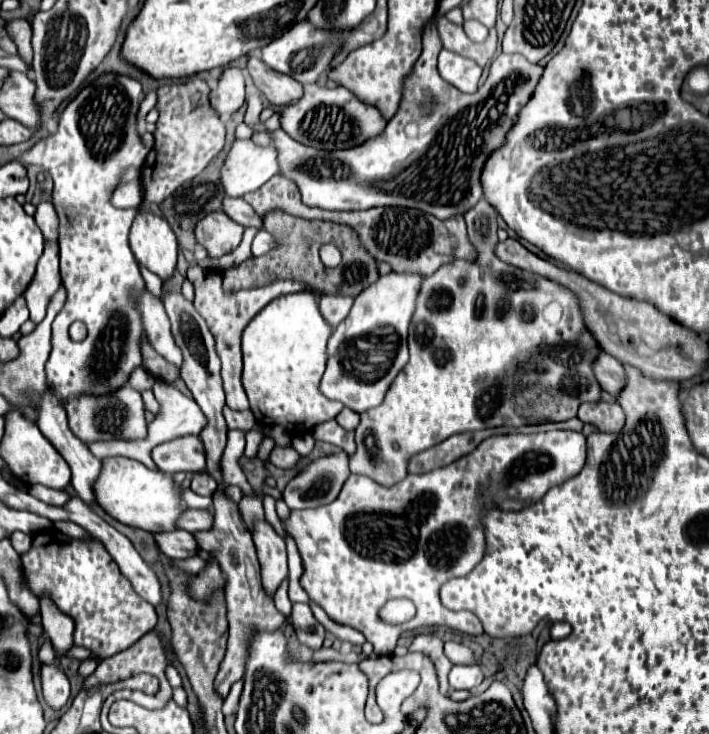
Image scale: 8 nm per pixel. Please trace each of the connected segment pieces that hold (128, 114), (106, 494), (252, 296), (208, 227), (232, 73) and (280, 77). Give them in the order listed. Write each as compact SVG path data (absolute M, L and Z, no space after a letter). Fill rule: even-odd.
M104 72L100 74L96 80L92 80L90 84L86 84L68 104L66 108L60 112L60 122L58 122L58 130L56 134L36 142L30 150L26 150L24 154L18 156L18 160L24 164L24 166L30 166L30 164L36 164L36 166L42 166L54 180L54 190L52 190L52 204L56 208L56 214L58 214L58 220L60 220L60 226L58 226L58 244L60 244L60 274L62 274L62 284L66 288L66 304L64 308L60 310L60 314L56 316L54 324L52 324L52 354L46 362L46 384L54 390L54 394L58 398L72 398L72 396L84 396L84 394L96 394L96 396L104 396L104 394L112 394L116 392L118 388L122 388L124 384L128 384L130 380L130 374L142 366L142 338L144 338L144 324L142 324L142 318L140 318L140 310L138 310L138 294L142 294L146 290L146 284L144 284L144 278L140 274L140 268L138 268L138 262L134 260L134 254L128 246L128 234L130 234L130 226L138 214L136 208L128 208L128 210L118 210L110 204L110 198L118 186L118 182L122 180L124 172L130 168L130 166L136 166L136 168L142 168L144 166L144 160L148 156L148 150L142 142L142 134L138 132L138 124L136 124L136 114L138 114L138 106L142 102L142 84L136 80L136 78L130 78L126 74L114 74L114 72ZM72 322L84 322L86 328L88 328L88 338L82 340L82 342L72 342L70 336L68 336L68 326Z
M122 456L102 460L102 472L98 482L94 484L94 492L98 504L118 522L126 526L142 528L152 534L176 530L178 528L176 522L186 510L186 506L182 504L182 488L174 484L172 476L160 470L150 470L142 462L128 460Z
M190 266L188 268L188 280L194 284L196 298L194 306L200 312L200 316L206 320L214 340L216 340L216 354L220 356L222 362L222 384L224 384L224 394L226 394L226 404L232 410L248 410L248 398L242 388L242 350L240 350L240 338L244 328L250 324L250 320L274 298L292 294L292 292L304 292L310 290L306 282L298 280L274 280L266 286L258 288L248 288L248 290L238 290L238 292L226 292L222 288L222 274L215 270L200 268L200 266Z
M222 210L206 214L196 224L196 240L208 250L212 258L232 252L240 244L242 234L244 226L232 222L232 218L228 218L228 214L224 214Z
M226 68L210 94L212 108L222 120L230 118L244 104L244 76L238 68Z
M250 56L248 72L254 84L258 86L258 90L270 100L270 104L288 106L290 102L296 102L304 96L304 86L300 82L280 72L274 72L256 56Z

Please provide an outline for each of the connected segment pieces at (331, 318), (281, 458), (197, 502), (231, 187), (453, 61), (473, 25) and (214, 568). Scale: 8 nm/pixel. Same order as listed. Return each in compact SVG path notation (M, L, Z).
M324 294L324 296L320 296L320 312L328 320L328 324L336 328L348 316L352 302L354 302L354 298L350 298L350 296Z
M290 446L288 448L274 448L272 452L270 452L270 462L274 464L274 466L278 466L278 468L294 468L296 464L298 464L298 460L300 460L300 454L296 454L296 450L292 450Z
M192 490L184 492L184 502L188 504L188 508L210 508L212 506L212 498L210 496L198 496Z
M250 138L236 140L222 168L226 196L238 198L258 190L280 172L276 146L258 146Z
M450 50L440 52L438 72L448 84L460 88L460 92L476 92L482 76L482 68L474 60L454 54Z
M466 22L464 30L472 42L484 42L488 38L488 28L482 26L480 22Z
M210 560L208 566L192 576L192 584L190 584L190 594L198 600L206 600L208 594L212 594L216 590L216 586L224 586L224 576L220 572L220 566L216 560Z

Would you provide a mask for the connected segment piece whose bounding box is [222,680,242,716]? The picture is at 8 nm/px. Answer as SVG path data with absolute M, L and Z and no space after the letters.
M238 680L234 686L231 687L228 698L224 700L222 705L222 713L224 716L230 716L235 714L238 710L240 695L242 692L242 682Z

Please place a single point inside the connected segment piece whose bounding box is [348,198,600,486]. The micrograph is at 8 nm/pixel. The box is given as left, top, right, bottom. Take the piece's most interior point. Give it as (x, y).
(476, 325)

